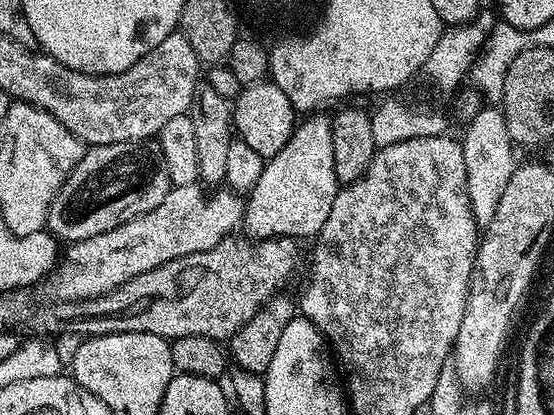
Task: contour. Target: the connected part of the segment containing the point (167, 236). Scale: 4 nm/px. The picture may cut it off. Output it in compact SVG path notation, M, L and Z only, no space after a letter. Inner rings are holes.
M199 183L174 186L166 198L154 206L154 210L127 220L114 230L106 230L106 234L96 234L89 240L69 243L68 261L65 264L63 261L47 277L46 285L52 295L49 297L56 302L98 298L130 282L130 278L146 274L146 270L174 262L174 258L218 246L218 242L241 227L246 200L243 195L231 190L216 190L213 196L204 196L203 190Z

